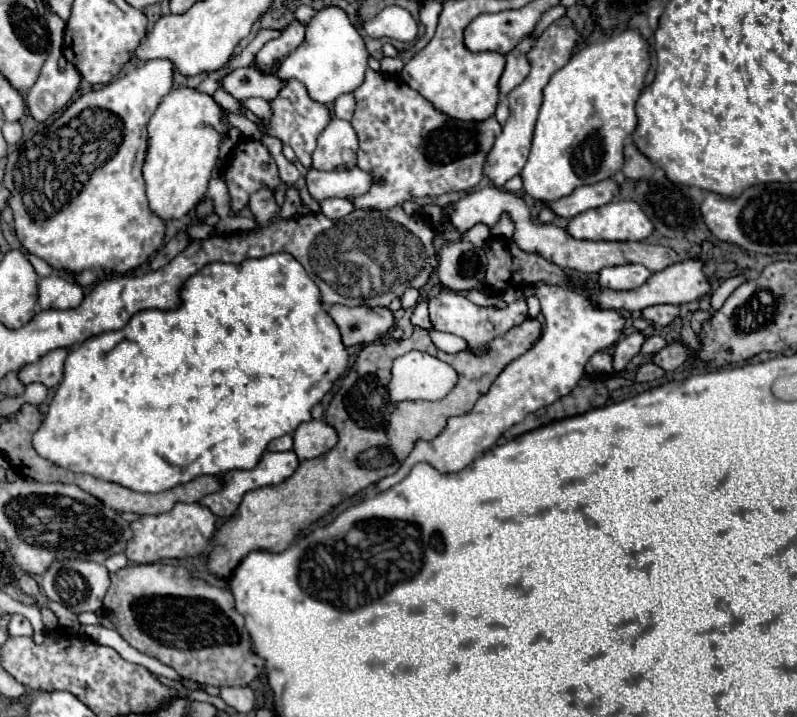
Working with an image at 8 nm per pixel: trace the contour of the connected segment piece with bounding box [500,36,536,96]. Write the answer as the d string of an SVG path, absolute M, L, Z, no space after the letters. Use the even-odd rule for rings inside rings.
M526 36L512 52L506 54L506 70L500 78L500 92L502 96L506 96L514 86L518 86L530 72L530 64L528 64L528 58L526 54L532 50L534 46L534 38L532 36Z

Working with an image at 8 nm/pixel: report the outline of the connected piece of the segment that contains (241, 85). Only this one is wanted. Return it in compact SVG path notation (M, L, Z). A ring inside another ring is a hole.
M238 68L222 80L222 88L230 92L236 100L246 100L252 96L260 96L264 100L274 100L284 88L286 80L276 74L262 74L254 68Z

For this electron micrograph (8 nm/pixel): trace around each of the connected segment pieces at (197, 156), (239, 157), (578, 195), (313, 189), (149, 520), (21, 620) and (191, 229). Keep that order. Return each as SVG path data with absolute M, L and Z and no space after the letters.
M182 86L164 96L148 124L148 154L142 168L148 202L154 214L162 220L182 218L202 200L212 170L218 166L220 144L228 130L224 108L216 104L210 94Z
M244 138L228 162L222 180L230 190L230 208L240 212L252 192L260 188L274 190L280 184L280 176L276 170L276 162L270 152L256 140Z
M610 178L610 180L602 180L584 188L576 188L576 192L572 192L566 198L560 198L556 202L548 202L546 206L550 206L558 216L564 218L574 218L576 214L590 210L590 208L600 208L608 202L612 202L616 196L620 194L618 184Z
M358 166L348 168L348 170L316 170L310 168L306 174L306 186L314 200L322 202L324 198L356 198L372 184L380 182L380 178L374 178L370 172L360 170Z
M176 504L172 512L158 516L140 516L130 522L132 540L124 550L126 558L134 564L158 562L164 558L182 558L182 556L202 556L208 550L208 540L216 530L216 516L200 504Z
M12 614L10 622L8 622L8 638L16 638L16 636L24 636L24 634L32 634L30 622L20 614Z
M198 222L194 226L188 226L188 234L194 240L204 240L204 238L208 238L212 234L212 228L206 226L206 224L202 224L202 222Z

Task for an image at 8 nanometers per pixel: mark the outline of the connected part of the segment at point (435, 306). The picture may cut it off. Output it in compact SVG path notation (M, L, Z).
M508 288L502 298L506 300L506 308L482 308L472 304L466 296L460 294L450 294L450 292L440 292L438 296L432 296L428 300L428 310L430 310L430 322L434 324L434 330L440 332L450 332L456 334L464 340L468 340L468 348L474 352L484 352L482 348L494 340L498 334L508 332L510 328L522 324L528 318L528 306L526 300L522 298L522 292L518 288Z

